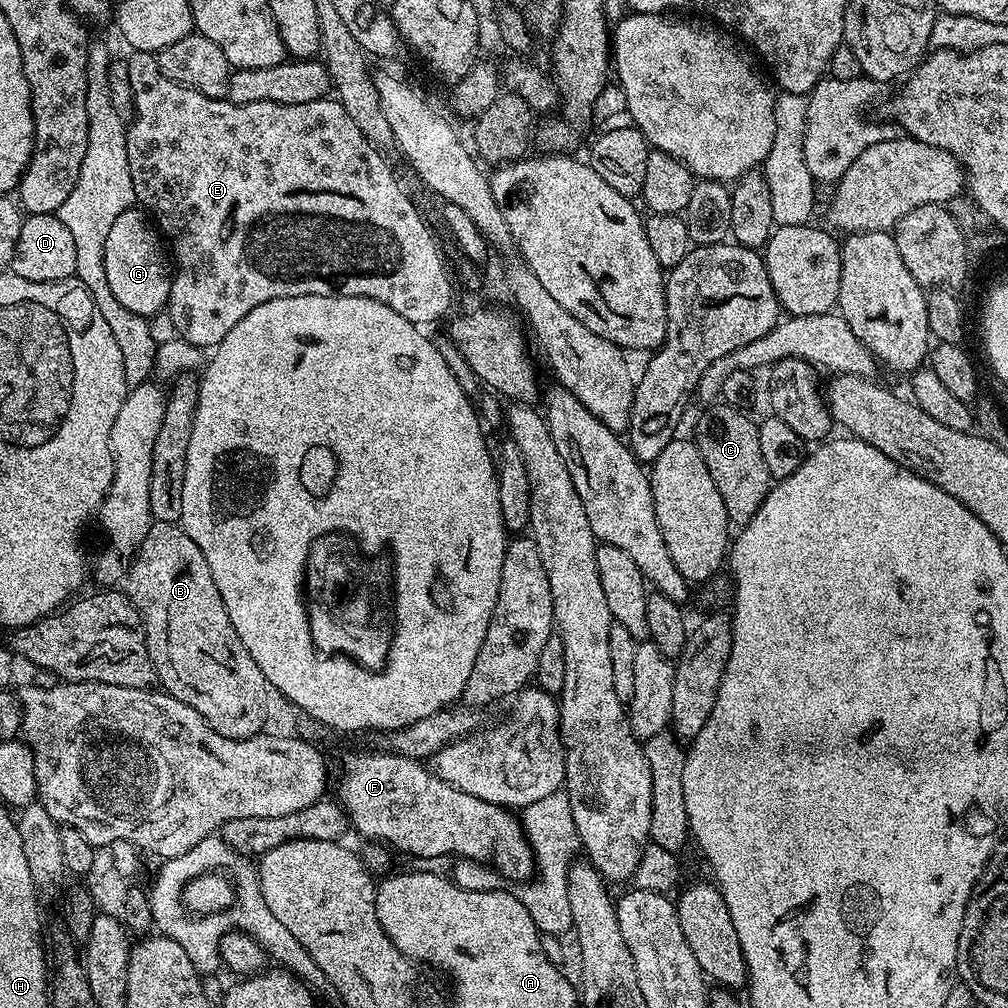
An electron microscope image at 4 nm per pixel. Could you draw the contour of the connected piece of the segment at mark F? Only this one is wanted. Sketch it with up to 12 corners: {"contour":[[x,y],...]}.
{"contour":[[384,750],[344,760],[338,803],[368,842],[489,864],[536,859],[501,804]]}

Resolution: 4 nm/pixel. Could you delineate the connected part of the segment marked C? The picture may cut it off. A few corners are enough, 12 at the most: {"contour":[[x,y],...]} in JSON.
{"contour":[[705,407],[694,443],[729,525],[758,514],[774,487],[757,421]]}

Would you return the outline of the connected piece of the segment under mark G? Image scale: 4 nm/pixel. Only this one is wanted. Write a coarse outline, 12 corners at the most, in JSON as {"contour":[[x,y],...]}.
{"contour":[[139,207],[106,237],[110,291],[126,310],[167,309],[174,272]]}

